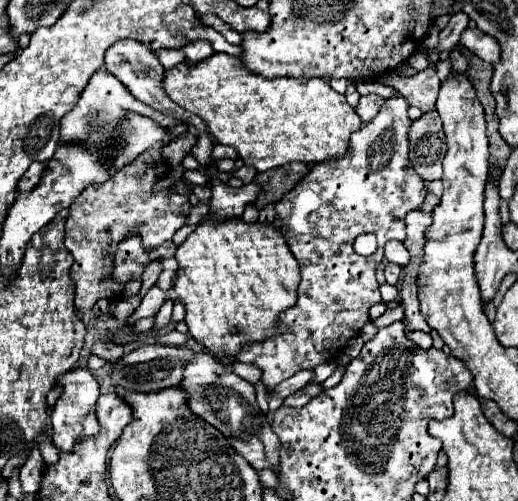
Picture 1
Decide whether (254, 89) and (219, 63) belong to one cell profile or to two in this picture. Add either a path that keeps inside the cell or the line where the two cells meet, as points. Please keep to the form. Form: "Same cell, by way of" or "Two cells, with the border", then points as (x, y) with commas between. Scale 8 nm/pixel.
Same cell, by way of (253, 85)

